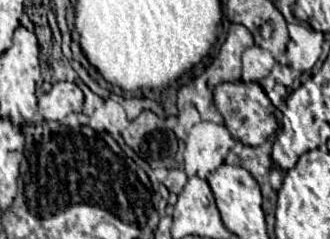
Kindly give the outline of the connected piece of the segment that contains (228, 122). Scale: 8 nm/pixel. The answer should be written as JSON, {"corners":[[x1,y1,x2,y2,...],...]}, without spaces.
{"corners":[[243,81,221,83,215,87,213,97,215,97,215,105,217,105,219,113,225,119,225,127,229,129,233,139,239,139,245,145,257,147,257,145,265,143,265,139,271,133,276,133,278,130,277,119,274,115,276,108,257,83,243,83]]}

